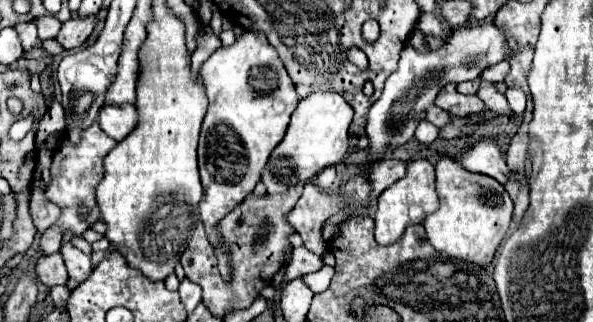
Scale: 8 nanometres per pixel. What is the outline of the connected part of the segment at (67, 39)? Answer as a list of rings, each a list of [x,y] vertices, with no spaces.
[[[88,16],[88,18],[72,18],[72,20],[68,20],[68,22],[62,24],[56,40],[62,44],[64,50],[78,48],[90,36],[90,32],[94,30],[94,24],[96,24],[96,18],[94,16]]]

